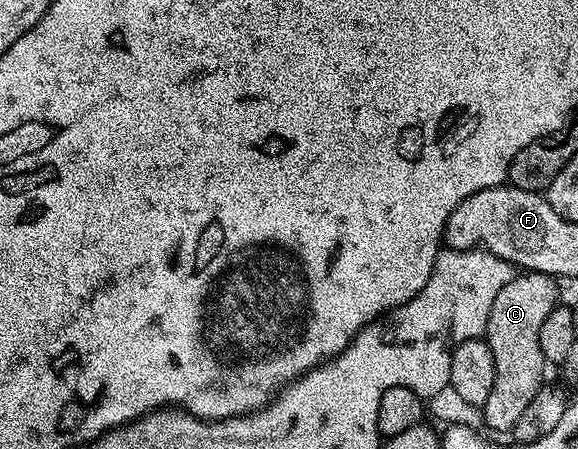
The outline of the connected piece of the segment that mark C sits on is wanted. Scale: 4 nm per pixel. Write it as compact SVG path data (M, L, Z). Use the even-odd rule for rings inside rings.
M524 271L512 275L509 283L493 298L491 313L485 329L490 343L494 345L495 377L489 398L481 405L483 420L495 432L510 433L525 406L533 402L533 394L544 383L545 361L541 354L539 335L543 323L557 307L559 296L556 277L546 272ZM523 275L523 276L519 276ZM491 335L491 336L490 336Z

